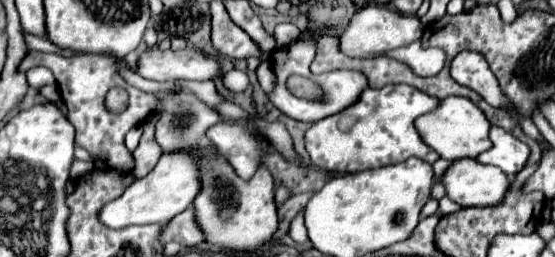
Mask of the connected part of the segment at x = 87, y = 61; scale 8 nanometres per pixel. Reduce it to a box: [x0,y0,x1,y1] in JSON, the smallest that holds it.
[20,51,156,173]

